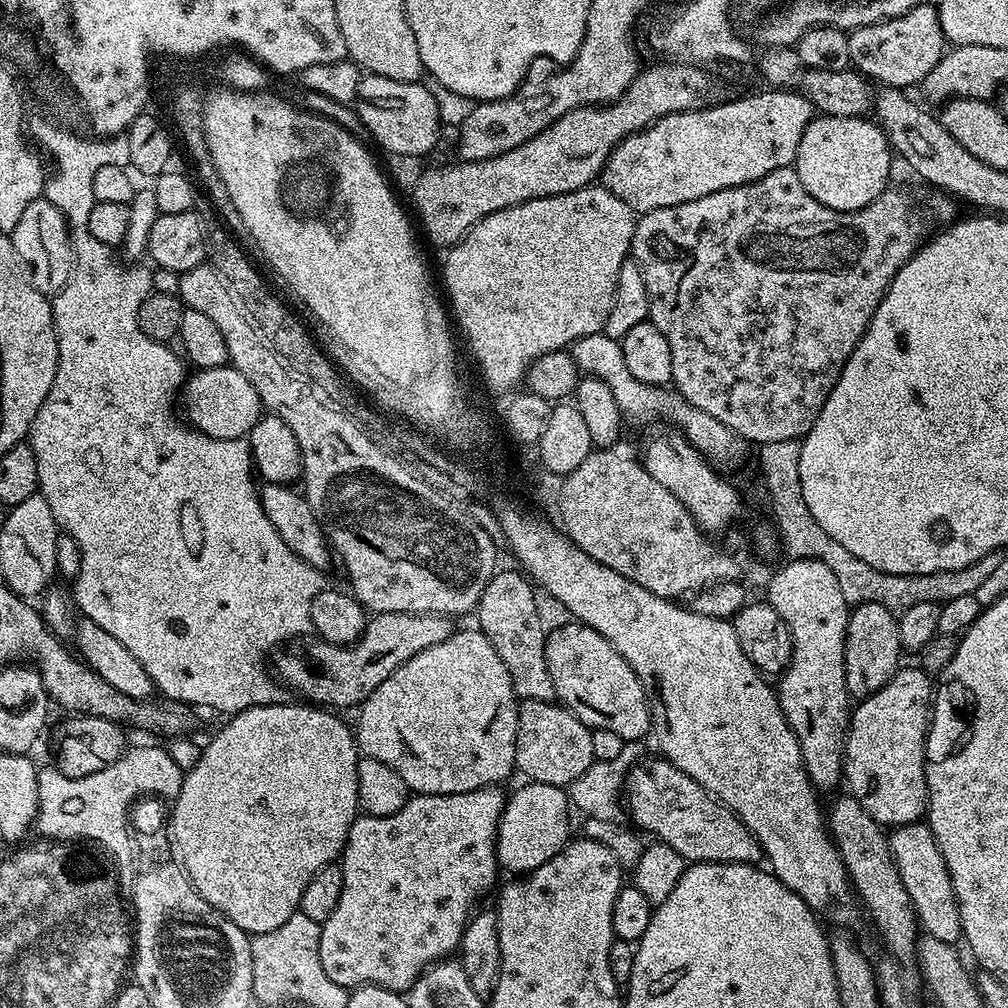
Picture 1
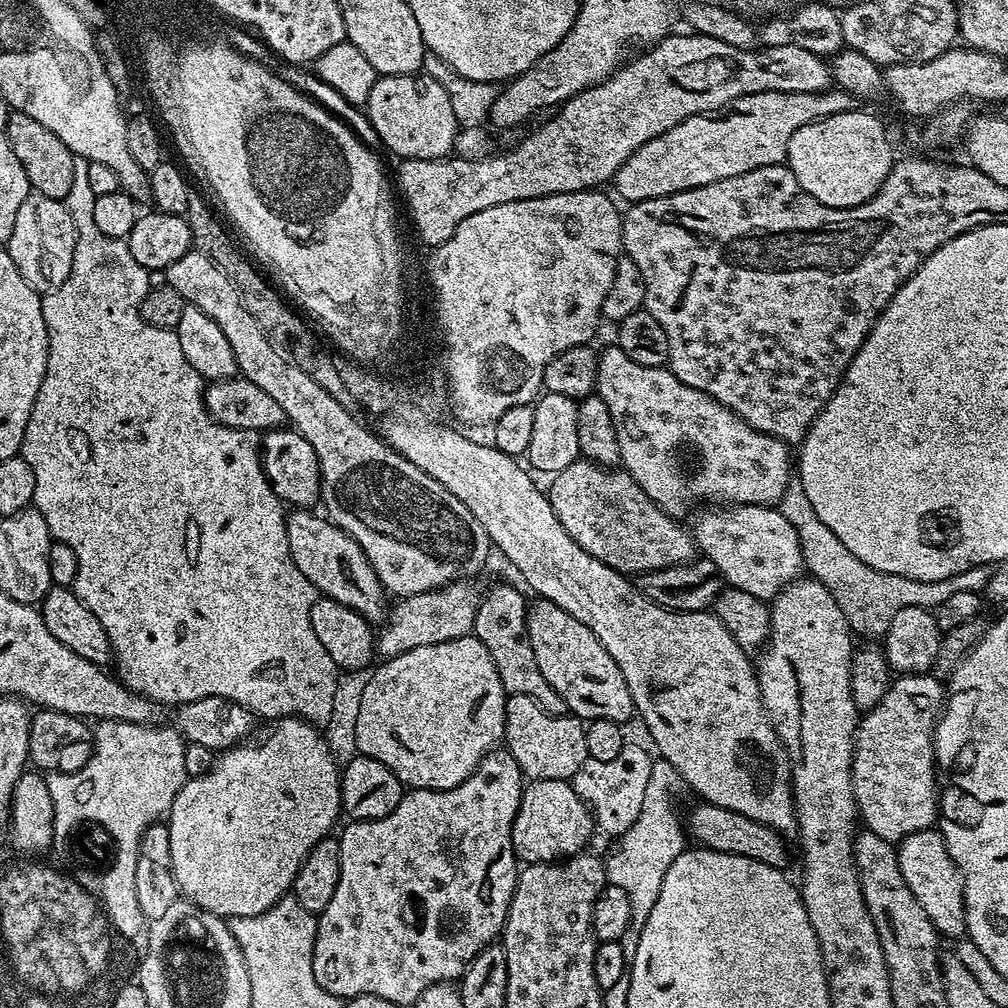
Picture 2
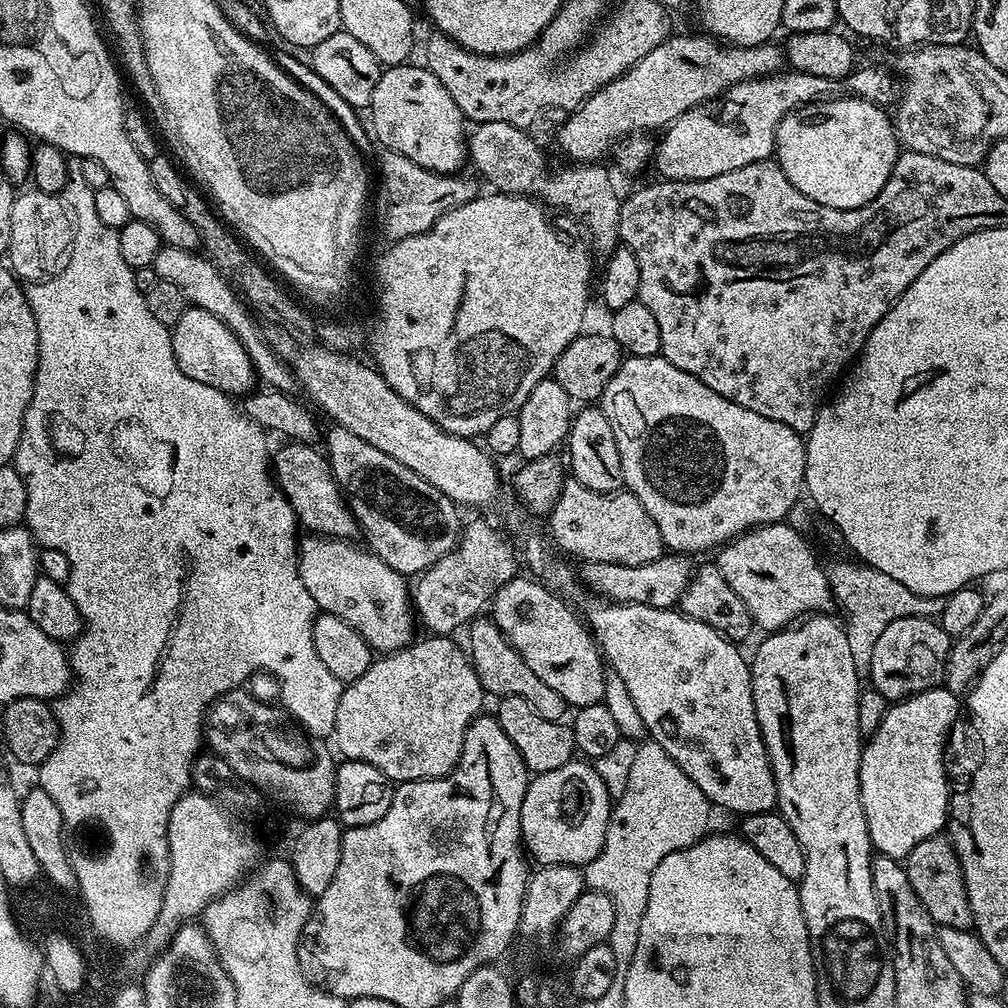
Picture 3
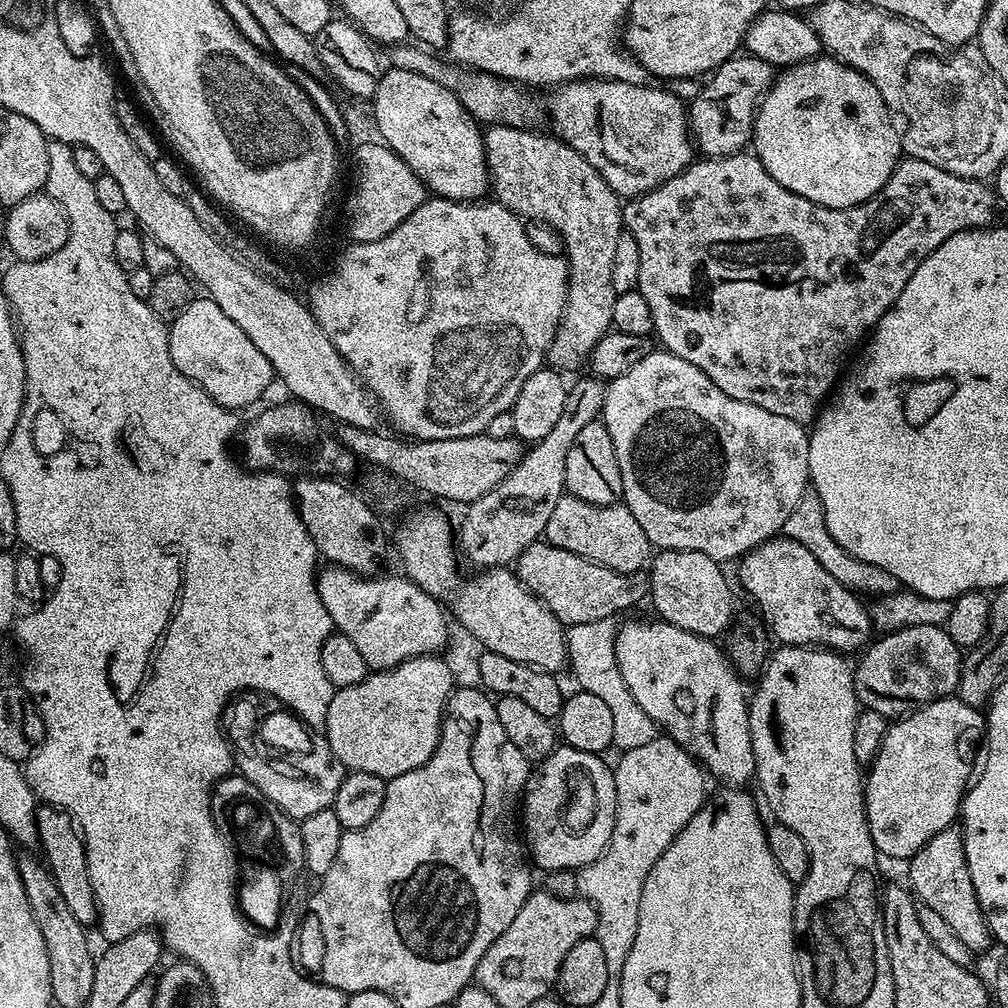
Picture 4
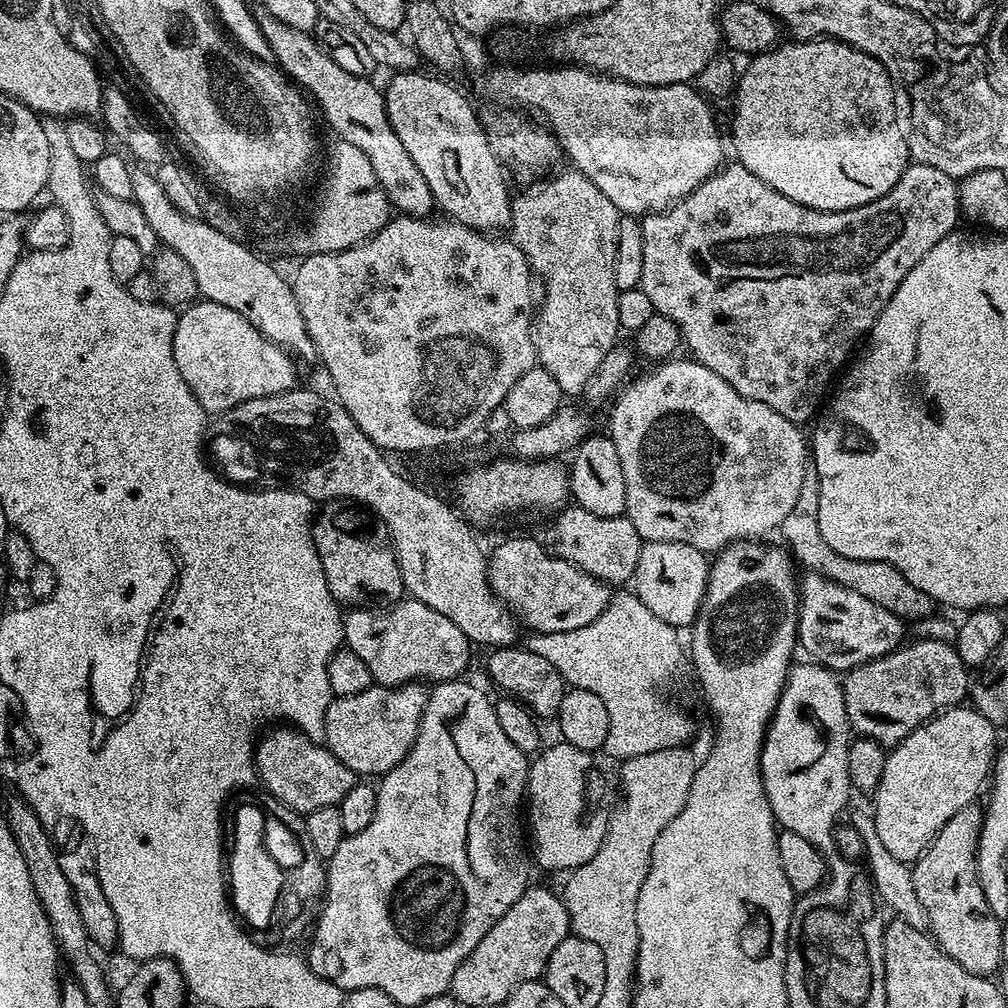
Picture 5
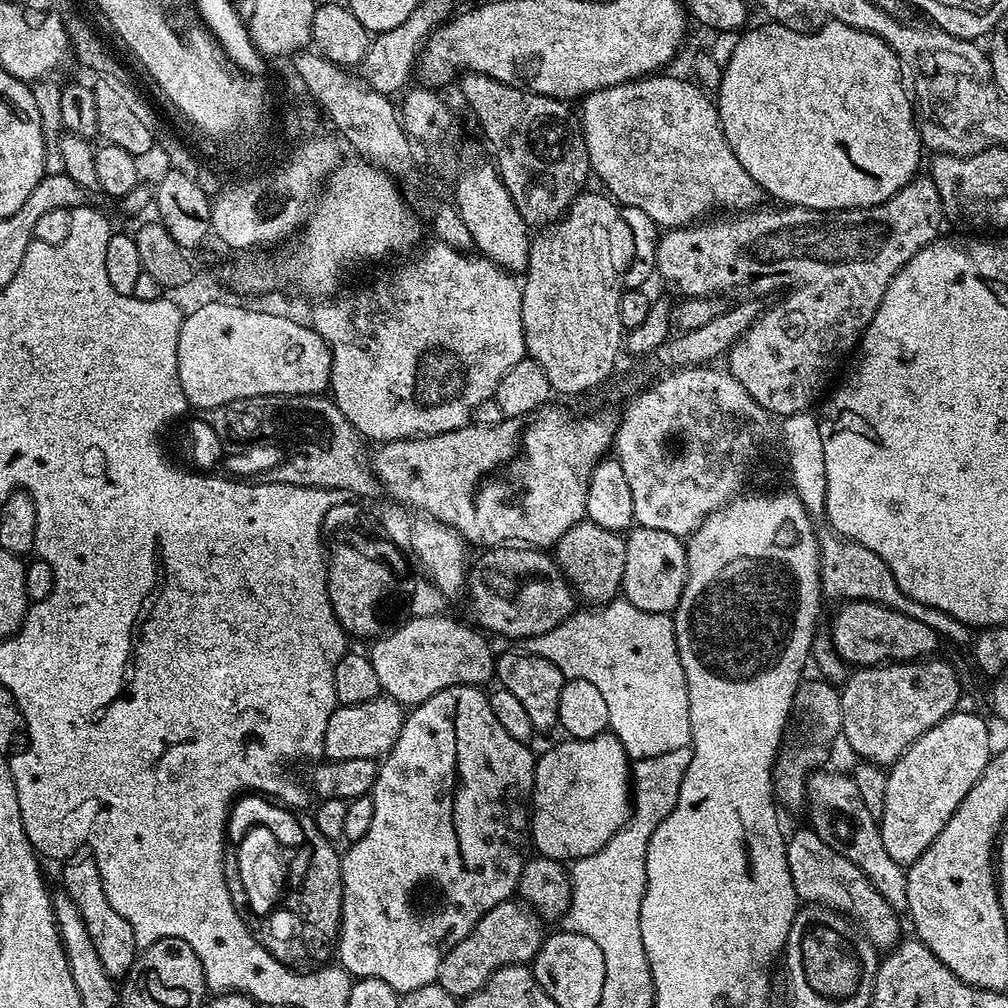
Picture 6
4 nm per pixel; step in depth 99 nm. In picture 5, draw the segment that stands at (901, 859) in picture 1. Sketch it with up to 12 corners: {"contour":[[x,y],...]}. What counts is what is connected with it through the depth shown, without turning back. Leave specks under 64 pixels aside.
{"contour":[[967,804],[911,865],[940,949],[1000,966],[1001,917],[978,879],[984,814]]}

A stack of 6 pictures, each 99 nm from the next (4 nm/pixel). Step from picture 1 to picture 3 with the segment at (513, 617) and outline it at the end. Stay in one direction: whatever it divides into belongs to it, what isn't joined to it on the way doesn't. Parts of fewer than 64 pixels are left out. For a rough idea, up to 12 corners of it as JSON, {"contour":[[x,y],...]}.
{"contour":[[497,624],[467,625],[466,651],[489,697],[526,698],[559,721],[550,690]]}

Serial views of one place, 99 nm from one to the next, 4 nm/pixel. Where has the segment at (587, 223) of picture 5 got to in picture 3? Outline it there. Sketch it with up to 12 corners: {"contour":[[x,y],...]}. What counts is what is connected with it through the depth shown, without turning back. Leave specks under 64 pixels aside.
{"contour":[[508,122],[469,133],[469,161],[508,195],[588,223],[591,247],[618,247],[620,194],[603,165],[550,170]]}

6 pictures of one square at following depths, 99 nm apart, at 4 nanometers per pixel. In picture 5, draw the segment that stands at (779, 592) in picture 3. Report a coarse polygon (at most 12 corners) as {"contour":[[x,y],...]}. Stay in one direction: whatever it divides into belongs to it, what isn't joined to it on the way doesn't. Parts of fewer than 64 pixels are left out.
{"contour":[[821,572],[798,580],[796,634],[837,674],[894,652],[905,621]]}

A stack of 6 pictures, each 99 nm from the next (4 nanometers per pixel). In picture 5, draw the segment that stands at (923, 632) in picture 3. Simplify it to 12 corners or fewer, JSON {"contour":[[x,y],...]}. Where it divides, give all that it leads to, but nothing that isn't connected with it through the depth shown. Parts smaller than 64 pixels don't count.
{"contour":[[913,639],[843,673],[851,731],[902,743],[963,705],[955,647]]}

